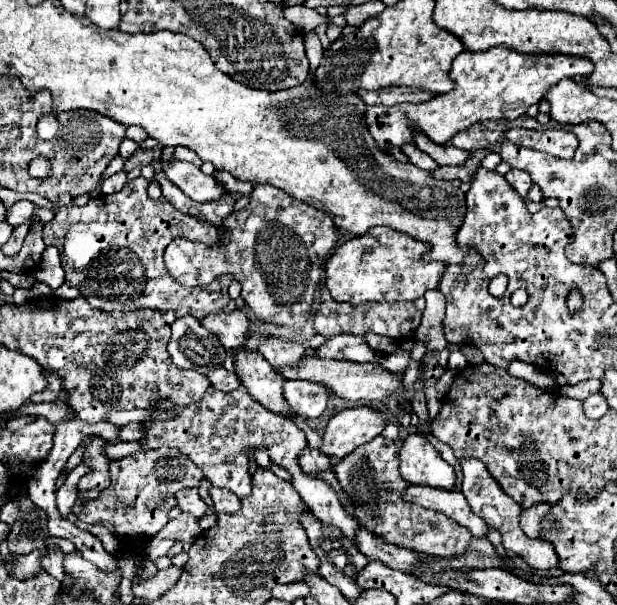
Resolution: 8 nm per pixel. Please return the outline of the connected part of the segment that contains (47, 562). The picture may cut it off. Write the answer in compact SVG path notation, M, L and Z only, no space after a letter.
M48 545L48 555L42 559L42 567L46 573L50 573L52 577L56 577L58 581L64 579L64 569L62 569L62 559L64 553L62 551L54 551L54 545Z

